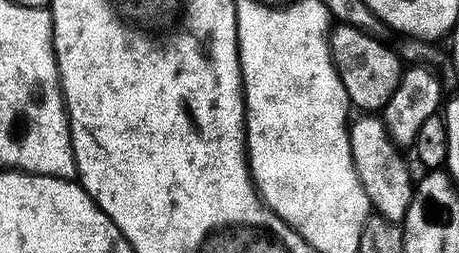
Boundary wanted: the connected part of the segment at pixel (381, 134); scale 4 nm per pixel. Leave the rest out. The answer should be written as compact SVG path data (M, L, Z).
M360 115L350 125L352 138L352 158L358 171L358 179L368 196L369 206L379 216L397 223L403 222L406 211L412 202L414 177L408 174L408 165L404 162L401 150L392 136L388 134L383 120L376 115Z

